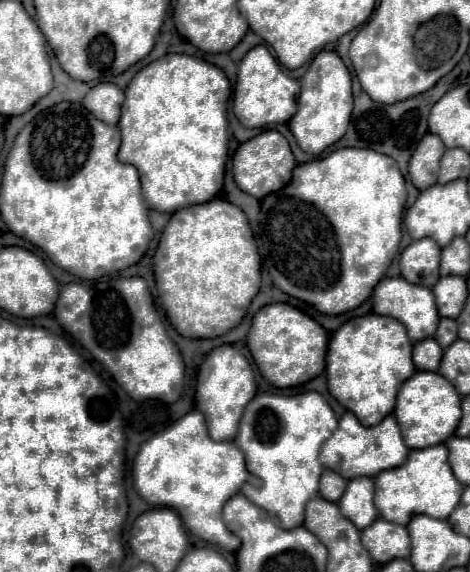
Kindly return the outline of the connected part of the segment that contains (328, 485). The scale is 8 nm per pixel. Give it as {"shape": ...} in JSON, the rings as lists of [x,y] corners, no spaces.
{"shape":[[[323,470],[323,478],[319,484],[319,494],[323,498],[327,498],[329,502],[339,502],[345,488],[347,488],[347,480],[343,476],[335,474],[333,470]]]}

